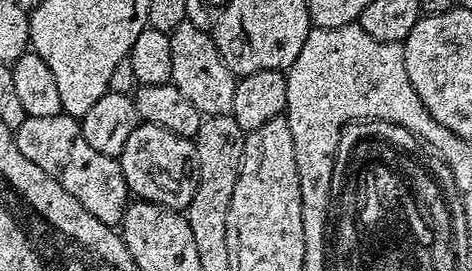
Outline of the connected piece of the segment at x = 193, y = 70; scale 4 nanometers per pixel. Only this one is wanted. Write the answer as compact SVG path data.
M185 21L169 36L172 44L170 81L176 88L180 88L180 92L184 92L184 96L188 96L188 100L192 100L192 104L196 104L196 108L202 115L230 113L236 76L230 71L228 64L224 64L214 43L213 33L196 28L196 24Z

